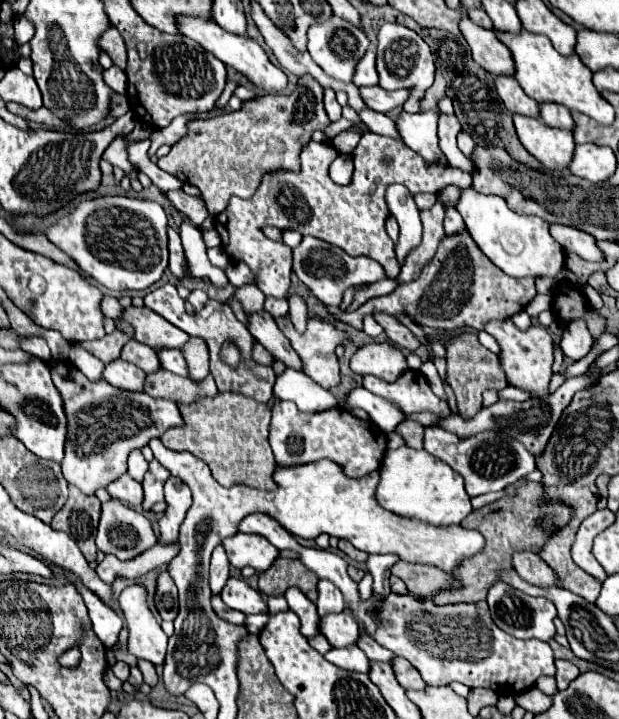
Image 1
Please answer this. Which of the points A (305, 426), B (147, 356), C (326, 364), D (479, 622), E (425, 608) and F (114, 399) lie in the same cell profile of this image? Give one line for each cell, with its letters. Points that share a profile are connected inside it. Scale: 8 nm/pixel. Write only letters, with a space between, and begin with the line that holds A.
A
B
C
D E
F

